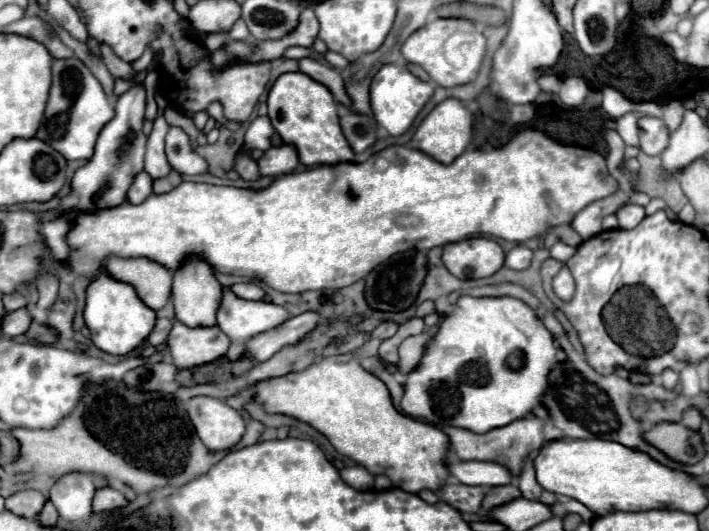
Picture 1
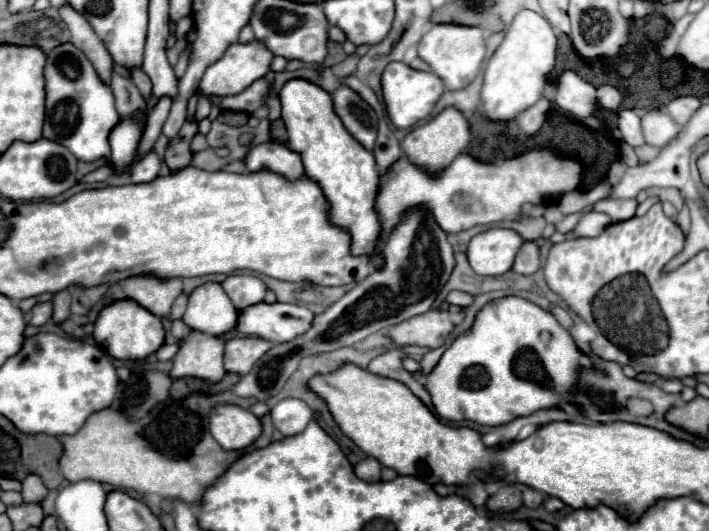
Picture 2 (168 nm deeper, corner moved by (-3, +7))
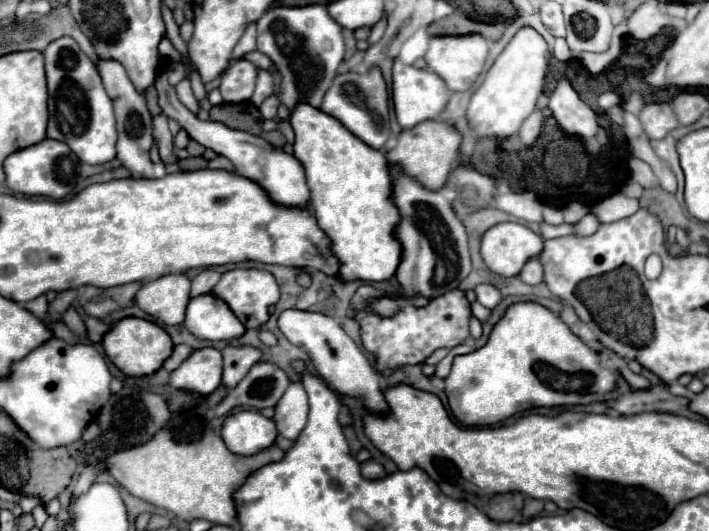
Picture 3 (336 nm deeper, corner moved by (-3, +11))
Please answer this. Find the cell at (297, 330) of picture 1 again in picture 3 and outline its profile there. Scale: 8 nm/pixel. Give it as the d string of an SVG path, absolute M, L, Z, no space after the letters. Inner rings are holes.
M227 345L223 349L223 385L233 389L261 359L261 349L255 349L253 345L243 345L243 347L233 347Z

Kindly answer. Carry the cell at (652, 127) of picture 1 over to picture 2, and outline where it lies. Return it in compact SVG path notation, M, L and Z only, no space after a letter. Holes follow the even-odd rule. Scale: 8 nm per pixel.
M653 109L653 111L647 111L643 115L643 137L645 137L645 143L655 145L655 147L663 147L677 133L679 133L679 125L673 121L671 115L663 113L661 109Z

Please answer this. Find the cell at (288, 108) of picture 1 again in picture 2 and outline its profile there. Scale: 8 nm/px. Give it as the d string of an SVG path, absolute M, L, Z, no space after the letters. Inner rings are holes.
M291 79L279 91L283 105L283 121L289 133L289 149L299 153L305 165L305 177L315 181L327 203L331 225L347 231L351 235L351 253L369 255L375 269L383 269L385 259L379 251L379 241L383 237L381 219L375 211L375 197L379 193L381 175L375 165L375 155L359 141L355 141L335 111L331 109L331 95L319 85L311 85L305 79Z

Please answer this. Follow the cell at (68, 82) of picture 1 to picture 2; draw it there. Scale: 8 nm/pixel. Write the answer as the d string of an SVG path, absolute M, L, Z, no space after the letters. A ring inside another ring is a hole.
M63 43L47 53L45 65L45 89L47 89L47 127L43 137L59 141L59 145L71 149L79 161L97 161L111 155L109 133L121 121L115 111L115 99L109 85L99 81L91 63L73 43Z

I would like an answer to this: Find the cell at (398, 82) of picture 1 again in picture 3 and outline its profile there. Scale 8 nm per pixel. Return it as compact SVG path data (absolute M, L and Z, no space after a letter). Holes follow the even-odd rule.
M395 59L395 65L393 65L393 109L395 109L397 121L403 129L411 129L421 121L435 119L447 105L449 97L451 97L451 91L447 89L445 81L437 73L431 73L429 69L411 67L411 65L405 65L403 61Z

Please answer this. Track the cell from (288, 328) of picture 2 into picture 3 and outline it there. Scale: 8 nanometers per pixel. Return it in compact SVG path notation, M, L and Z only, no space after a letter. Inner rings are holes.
M285 309L277 317L277 329L301 349L307 351L313 367L319 371L319 375L331 385L331 389L343 393L343 395L357 395L361 397L367 411L385 413L387 403L381 395L381 377L379 373L369 365L361 349L353 343L353 339L341 329L341 325L323 313L315 311L299 311L299 309Z

